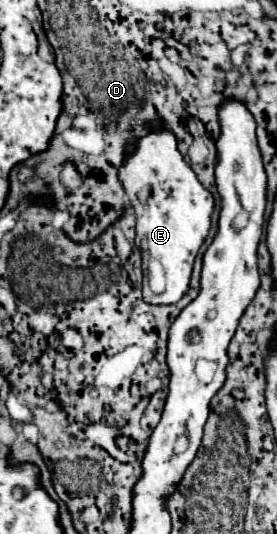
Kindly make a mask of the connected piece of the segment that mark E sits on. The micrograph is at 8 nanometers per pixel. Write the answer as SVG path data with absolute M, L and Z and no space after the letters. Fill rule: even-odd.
M163 125L139 139L135 151L125 159L119 177L137 217L135 245L143 255L143 299L151 305L173 305L189 291L197 251L211 227L213 195L199 183L177 151L175 135Z

